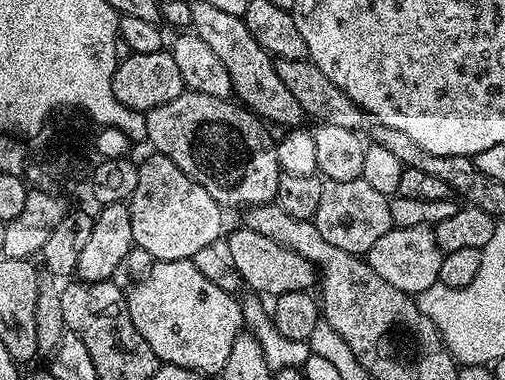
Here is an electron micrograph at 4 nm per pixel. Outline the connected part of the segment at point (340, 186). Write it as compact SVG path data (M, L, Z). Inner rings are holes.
M361 177L353 181L329 179L321 189L321 201L317 204L313 222L317 233L321 233L329 245L337 245L337 249L345 249L345 253L363 257L391 231L391 199L377 193L377 189L372 189L369 181Z

